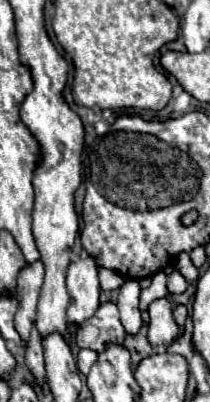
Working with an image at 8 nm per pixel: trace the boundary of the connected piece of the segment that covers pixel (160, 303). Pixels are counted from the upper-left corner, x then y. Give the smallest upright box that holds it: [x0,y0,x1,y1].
[148,297,178,347]

